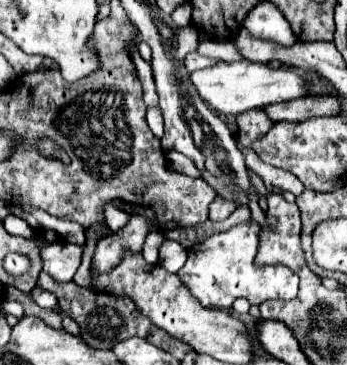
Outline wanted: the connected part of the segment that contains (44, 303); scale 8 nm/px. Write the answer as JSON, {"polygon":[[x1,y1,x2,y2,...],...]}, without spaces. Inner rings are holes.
{"polygon":[[33,287,33,291,29,293,31,295,31,299,39,305,39,307,45,307,45,309,53,309,55,305,57,305,57,297,51,293,51,291,47,291,47,289,43,289,43,287]]}

